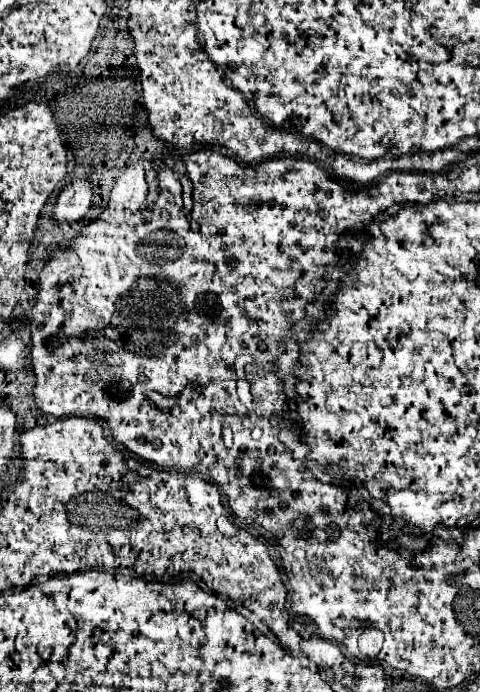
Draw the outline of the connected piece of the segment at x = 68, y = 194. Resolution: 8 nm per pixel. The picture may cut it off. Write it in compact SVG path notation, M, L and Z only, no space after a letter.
M75 179L59 193L57 203L53 207L53 221L59 227L81 223L91 209L91 197L93 185L89 181Z

